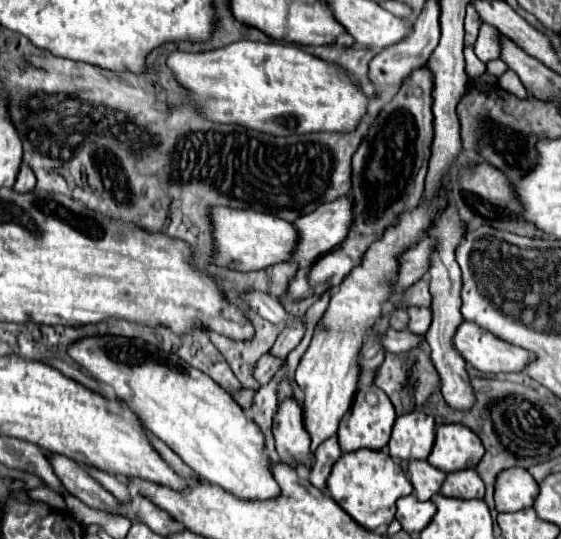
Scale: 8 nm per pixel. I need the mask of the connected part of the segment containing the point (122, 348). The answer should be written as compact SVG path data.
M110 334L86 336L82 340L76 340L68 346L66 352L94 380L112 386L116 398L122 400L152 434L166 442L184 460L184 464L188 464L198 476L202 476L210 484L218 484L234 496L246 500L268 500L280 494L280 488L270 474L270 460L260 452L260 448L264 446L264 436L260 428L254 422L246 420L242 408L220 384L208 378L208 374L188 366L178 354L160 350L160 346L152 346L150 342L144 342L140 338L124 338Z

